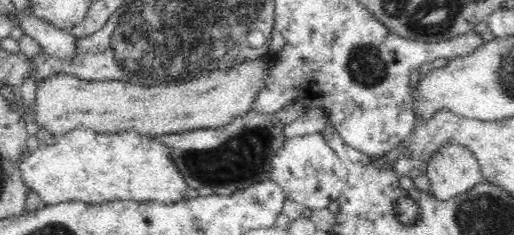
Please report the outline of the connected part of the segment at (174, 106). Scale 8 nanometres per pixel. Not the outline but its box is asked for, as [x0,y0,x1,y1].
[24,54,273,138]

